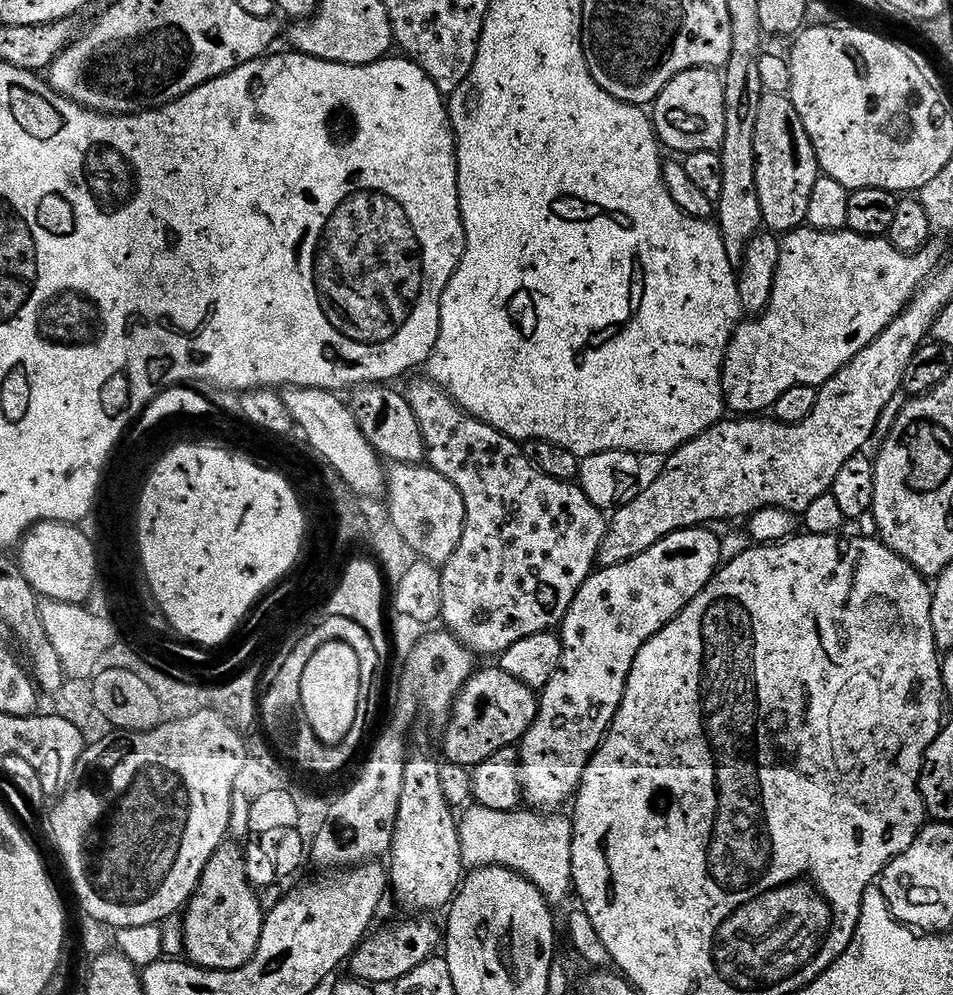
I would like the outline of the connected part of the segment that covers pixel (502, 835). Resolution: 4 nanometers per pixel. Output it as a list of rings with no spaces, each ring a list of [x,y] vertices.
[[[477,805],[474,810],[468,811],[458,822],[458,831],[460,833],[460,854],[465,867],[504,867],[514,872],[518,872],[520,876],[524,876],[530,883],[535,885],[543,894],[549,905],[564,903],[573,893],[572,885],[572,826],[571,821],[548,822],[538,812],[532,812],[528,815],[517,813],[516,820],[508,820],[507,813],[501,813],[490,809],[486,806]]]

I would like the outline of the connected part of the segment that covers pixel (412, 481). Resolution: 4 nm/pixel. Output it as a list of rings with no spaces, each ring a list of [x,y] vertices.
[[[393,463],[386,476],[386,492],[390,494],[388,517],[391,520],[402,527],[410,524],[416,531],[424,528],[428,530],[431,542],[443,554],[455,552],[464,537],[466,510],[461,490],[448,477],[426,464]]]

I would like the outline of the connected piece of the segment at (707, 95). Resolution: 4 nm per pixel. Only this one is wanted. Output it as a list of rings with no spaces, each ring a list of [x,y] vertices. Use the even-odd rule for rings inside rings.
[[[707,67],[691,68],[688,72],[680,72],[674,79],[668,81],[672,88],[665,86],[660,95],[654,101],[654,125],[656,135],[665,149],[673,148],[681,154],[691,152],[708,151],[716,152],[723,146],[724,138],[724,117],[725,117],[725,93],[726,84],[720,81],[721,73],[716,70],[709,70]]]

